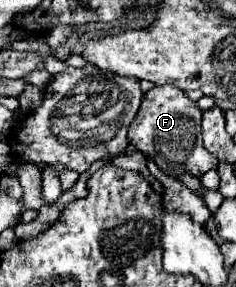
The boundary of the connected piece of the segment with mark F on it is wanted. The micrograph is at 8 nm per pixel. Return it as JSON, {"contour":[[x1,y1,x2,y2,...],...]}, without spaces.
{"contour":[[172,85,154,87,142,97,136,119,128,129,128,141,146,157,152,157,166,175,180,177,184,173,190,173,200,179,204,173,216,169,218,165,218,161,214,161,214,157,210,157,210,153,206,153,206,149,202,147,200,117,202,111,198,109,196,101,190,101,184,91,174,89]]}

